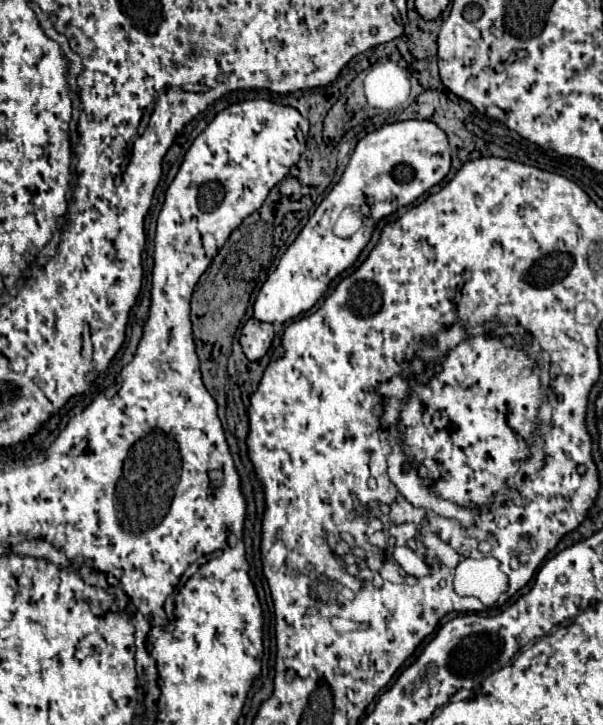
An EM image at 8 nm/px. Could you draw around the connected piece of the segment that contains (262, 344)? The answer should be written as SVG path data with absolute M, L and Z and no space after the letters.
M248 319L242 327L242 335L240 335L240 345L246 353L246 357L250 361L258 361L266 355L266 351L270 349L270 343L274 339L274 329L270 323L258 321L258 319Z

